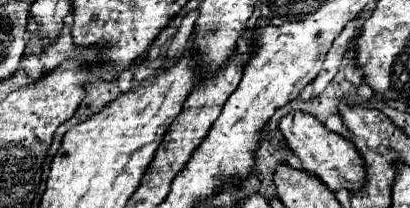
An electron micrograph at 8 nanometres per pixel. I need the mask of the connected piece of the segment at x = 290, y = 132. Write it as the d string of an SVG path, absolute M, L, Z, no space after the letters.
M295 111L281 119L279 129L283 137L287 139L289 149L301 159L303 171L315 175L321 183L325 183L331 191L347 189L347 191L359 191L363 187L365 179L365 163L361 155L357 153L355 145L349 143L345 137L331 133L323 123L319 123L313 115Z

